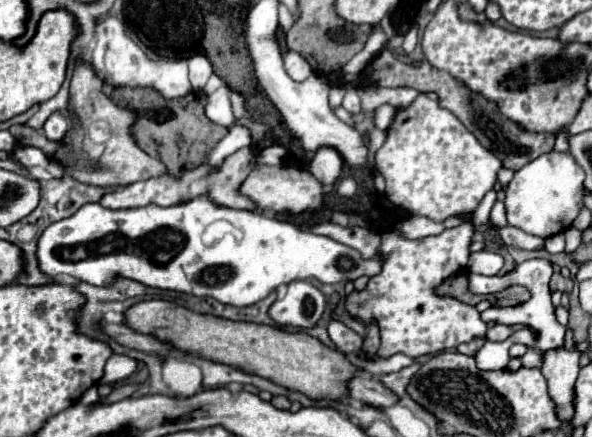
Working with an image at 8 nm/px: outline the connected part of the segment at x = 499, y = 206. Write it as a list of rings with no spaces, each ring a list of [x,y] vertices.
[[[496,200],[490,218],[492,218],[492,222],[494,222],[496,226],[506,226],[506,212],[504,212],[504,204],[502,204],[502,200]]]

